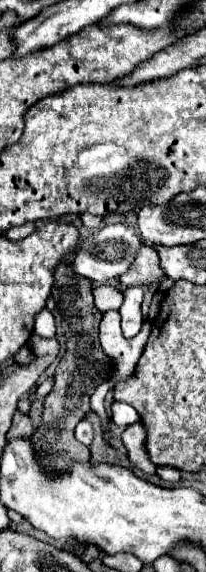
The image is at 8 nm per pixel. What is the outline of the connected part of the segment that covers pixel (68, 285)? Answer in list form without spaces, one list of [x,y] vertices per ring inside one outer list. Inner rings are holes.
[[[61,263],[55,269],[53,277],[55,277],[55,285],[51,295],[57,303],[63,303],[67,353],[55,369],[55,383],[43,401],[41,423],[35,427],[31,435],[31,445],[35,445],[35,453],[39,453],[39,461],[43,461],[47,469],[67,469],[71,461],[89,461],[89,449],[83,447],[79,441],[75,441],[73,429],[91,411],[89,397],[93,395],[95,387],[111,377],[113,361],[105,355],[99,343],[101,311],[93,303],[91,281],[75,275],[67,263]]]

